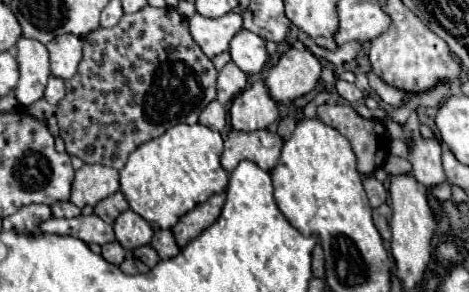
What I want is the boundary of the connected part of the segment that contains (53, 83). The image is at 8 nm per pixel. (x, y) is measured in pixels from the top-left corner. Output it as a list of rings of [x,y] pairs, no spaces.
[[[49,77],[49,83],[45,87],[45,95],[43,95],[51,105],[57,105],[63,97],[65,97],[65,87],[63,87],[63,79],[59,77]]]

